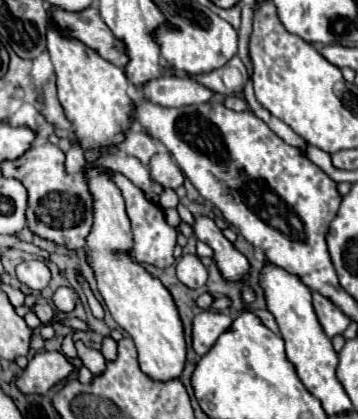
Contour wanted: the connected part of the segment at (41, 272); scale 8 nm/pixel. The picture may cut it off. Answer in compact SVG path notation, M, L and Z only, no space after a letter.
M31 259L31 261L23 261L21 265L17 265L17 277L31 291L43 291L51 281L51 273L45 261L41 259Z

